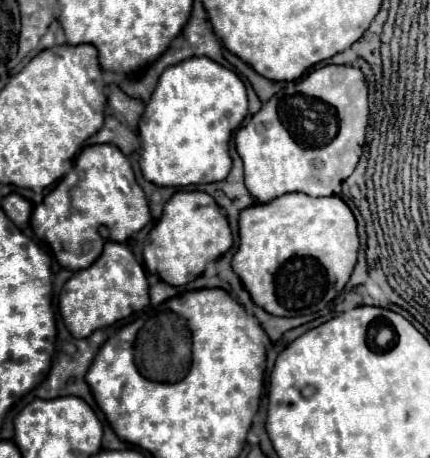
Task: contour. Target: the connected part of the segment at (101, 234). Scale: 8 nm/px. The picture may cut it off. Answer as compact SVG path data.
M97 144L83 148L73 170L34 207L30 223L63 268L83 270L99 258L107 240L125 242L149 220L147 198L125 154L113 144Z

